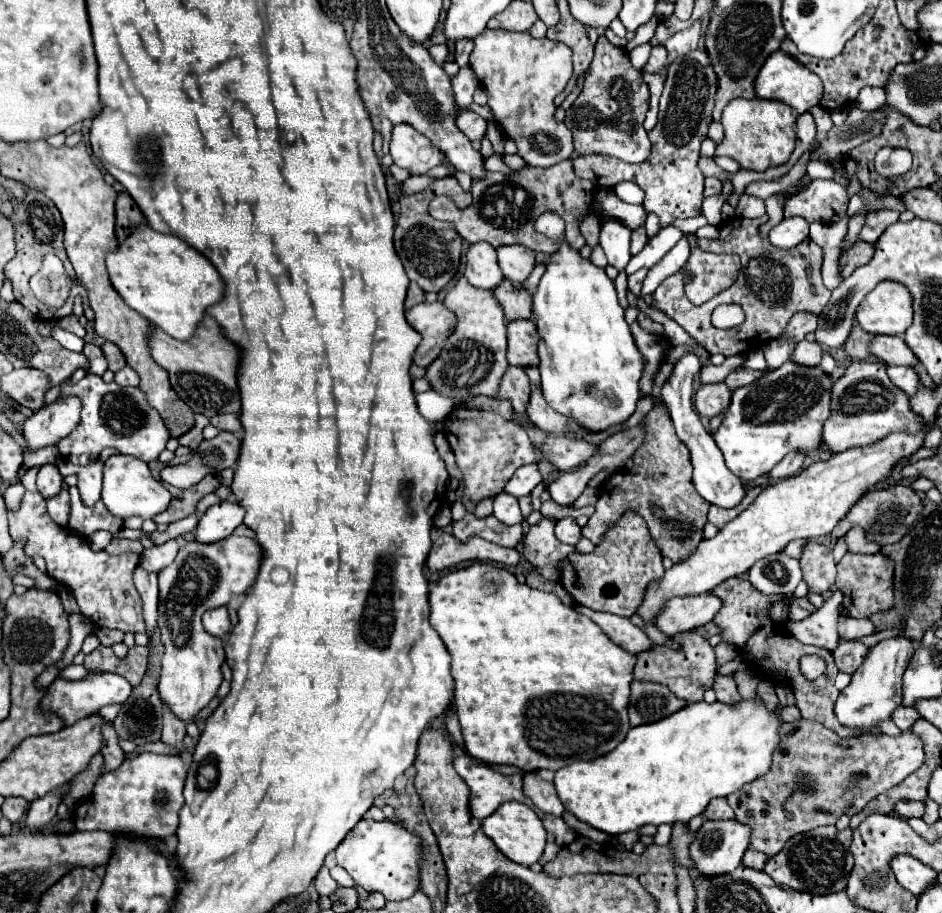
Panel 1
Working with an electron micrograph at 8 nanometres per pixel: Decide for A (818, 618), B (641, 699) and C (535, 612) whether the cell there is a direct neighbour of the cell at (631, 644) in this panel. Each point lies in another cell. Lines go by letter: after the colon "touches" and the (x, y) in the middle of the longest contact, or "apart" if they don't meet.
A: apart
B: apart
C: touches (604, 632)

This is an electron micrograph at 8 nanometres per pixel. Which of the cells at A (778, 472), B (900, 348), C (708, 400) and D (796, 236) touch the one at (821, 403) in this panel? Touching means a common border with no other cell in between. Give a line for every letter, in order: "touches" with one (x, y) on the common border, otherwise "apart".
A: touches (783, 457)
B: apart
C: touches (730, 400)
D: apart

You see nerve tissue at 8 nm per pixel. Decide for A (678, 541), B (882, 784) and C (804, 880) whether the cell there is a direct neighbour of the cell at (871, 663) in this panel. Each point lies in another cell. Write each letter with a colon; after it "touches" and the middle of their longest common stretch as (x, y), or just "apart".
A: apart
B: touches (871, 734)
C: apart

